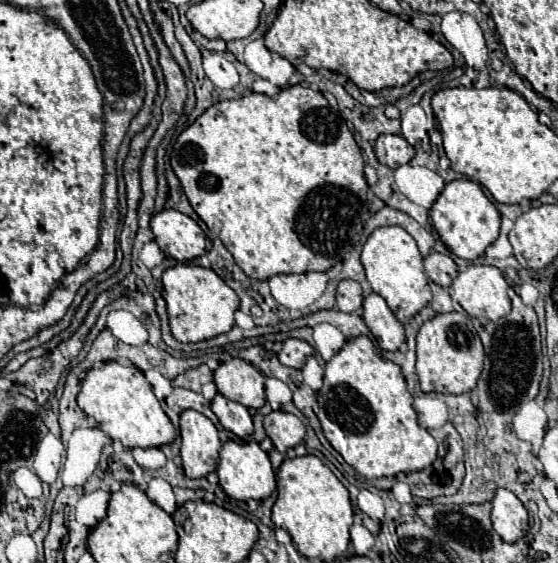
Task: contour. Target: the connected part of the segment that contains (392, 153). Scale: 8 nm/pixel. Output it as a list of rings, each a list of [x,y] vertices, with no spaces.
[[[380,135],[374,145],[378,161],[390,169],[410,163],[414,157],[414,147],[400,135]]]

